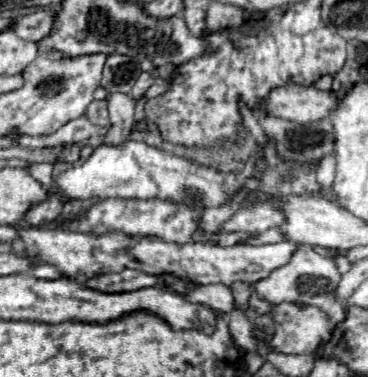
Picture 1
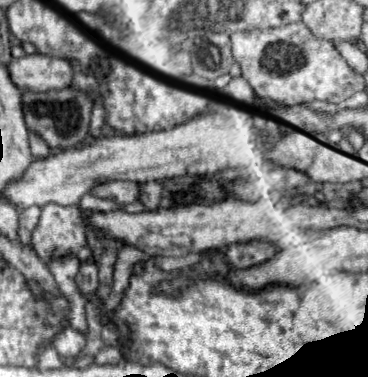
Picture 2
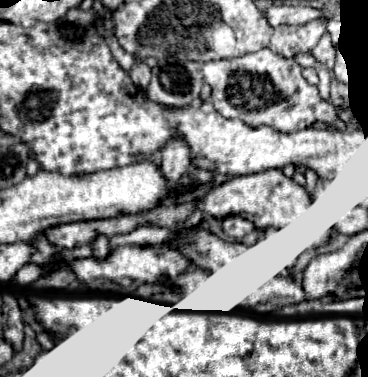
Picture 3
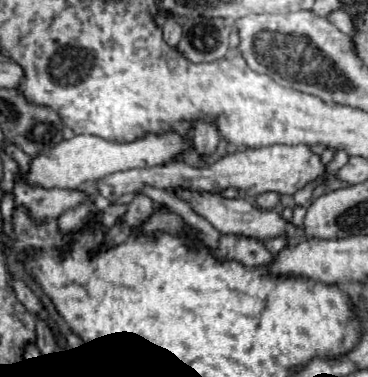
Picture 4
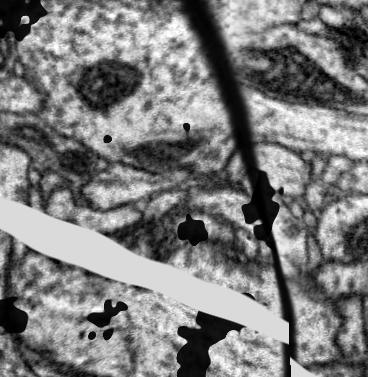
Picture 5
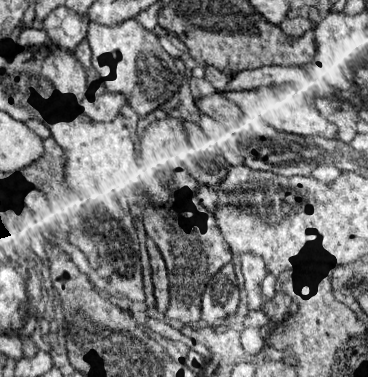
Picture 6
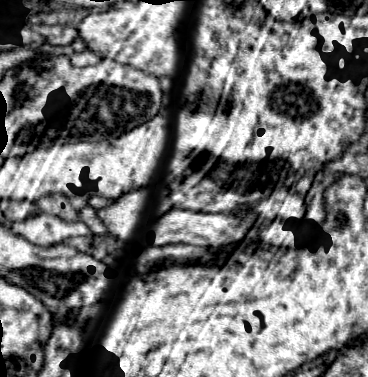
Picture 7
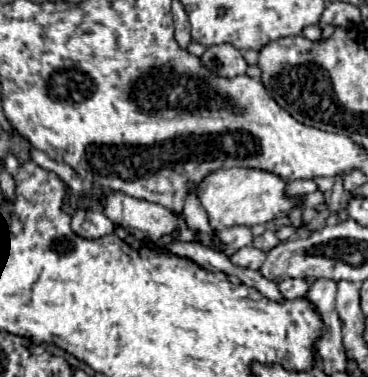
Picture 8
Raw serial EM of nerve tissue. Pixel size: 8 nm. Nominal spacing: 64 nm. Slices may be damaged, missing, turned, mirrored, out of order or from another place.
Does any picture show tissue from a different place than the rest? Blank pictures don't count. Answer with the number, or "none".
6

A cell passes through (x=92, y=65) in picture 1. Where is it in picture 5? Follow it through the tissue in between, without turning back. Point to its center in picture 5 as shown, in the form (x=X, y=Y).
(x=295, y=67)

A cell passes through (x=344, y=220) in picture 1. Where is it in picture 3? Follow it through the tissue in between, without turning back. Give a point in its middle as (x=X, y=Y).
(x=17, y=215)

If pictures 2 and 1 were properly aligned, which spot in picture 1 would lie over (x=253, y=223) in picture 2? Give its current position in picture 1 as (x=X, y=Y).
(x=97, y=250)

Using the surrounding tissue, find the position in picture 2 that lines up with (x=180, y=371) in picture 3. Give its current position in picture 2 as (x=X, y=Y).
(x=214, y=344)

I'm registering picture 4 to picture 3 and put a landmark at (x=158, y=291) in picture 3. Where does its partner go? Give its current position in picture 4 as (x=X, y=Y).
(x=186, y=250)

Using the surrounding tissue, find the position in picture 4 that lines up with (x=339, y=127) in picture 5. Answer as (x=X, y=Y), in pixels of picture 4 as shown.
(x=348, y=126)

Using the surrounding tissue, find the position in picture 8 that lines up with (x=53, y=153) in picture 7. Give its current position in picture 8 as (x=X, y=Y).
(x=349, y=141)

